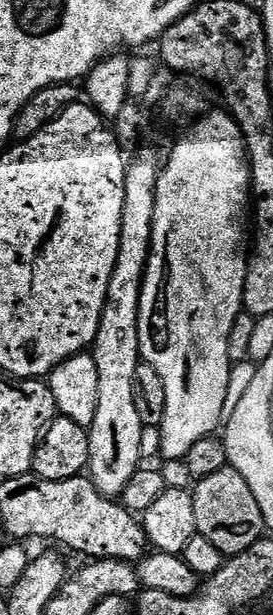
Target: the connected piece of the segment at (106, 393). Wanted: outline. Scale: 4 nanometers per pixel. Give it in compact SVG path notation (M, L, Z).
M129 206L129 218L123 218L121 221L121 239L117 259L107 288L105 307L101 312L97 335L91 347L95 368L99 374L99 396L95 404L95 418L87 427L89 432L87 474L96 490L111 499L120 496L123 488L127 486L127 480L131 480L133 473L142 465L141 433L143 433L143 427L139 420L139 412L135 412L133 385L135 384L135 368L139 365L137 313L141 303L141 283L145 277L145 263L149 260L149 237L152 231L153 217L149 214L149 210L145 210L145 206L141 206L141 210L133 210L133 206Z

